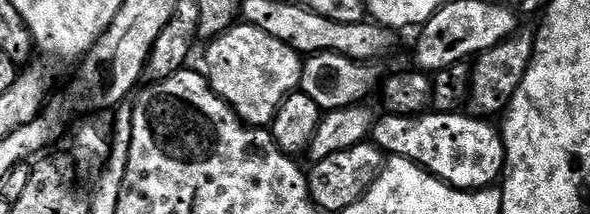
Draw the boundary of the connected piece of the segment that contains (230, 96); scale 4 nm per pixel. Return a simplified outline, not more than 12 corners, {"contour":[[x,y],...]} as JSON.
{"contour":[[242,21],[209,40],[210,88],[269,128],[303,56]]}

